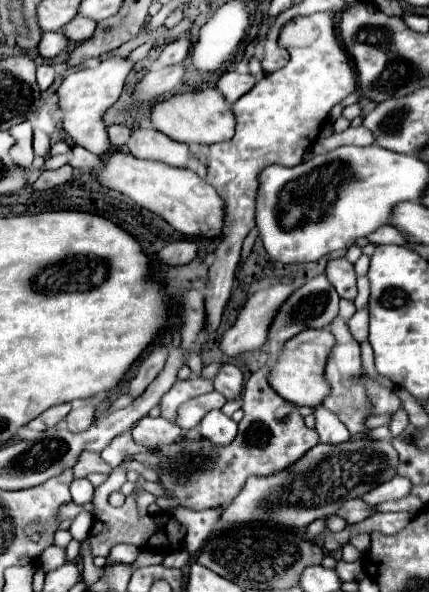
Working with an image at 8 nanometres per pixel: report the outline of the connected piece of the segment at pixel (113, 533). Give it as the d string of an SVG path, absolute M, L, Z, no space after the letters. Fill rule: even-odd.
M118 466L118 468L112 470L112 474L108 476L108 480L102 486L98 486L96 492L94 492L92 504L94 504L96 512L94 512L94 526L92 526L90 536L88 536L88 540L92 542L92 554L108 558L112 546L122 544L122 542L124 544L134 544L134 546L140 546L140 548L156 548L156 550L164 548L166 552L182 548L182 540L186 536L186 528L182 524L178 524L176 520L168 518L166 514L154 514L154 516L144 516L144 518L138 516L138 510L136 510L136 492L140 490L142 484L145 482L144 478L140 477L138 479L132 496L126 498L124 506L120 506L120 508L110 506L108 496L112 492L118 492L124 482L126 482L126 468Z

